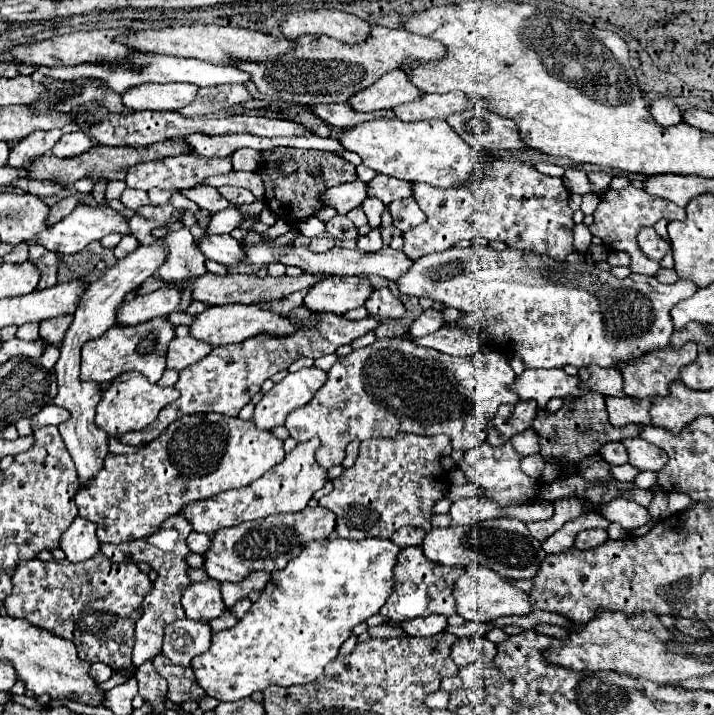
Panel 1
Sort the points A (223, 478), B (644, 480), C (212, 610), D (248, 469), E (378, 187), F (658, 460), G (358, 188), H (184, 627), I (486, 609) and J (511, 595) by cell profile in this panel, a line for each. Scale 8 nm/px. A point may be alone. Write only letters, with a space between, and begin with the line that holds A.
A D
B
C
E
F
G
H
I J

